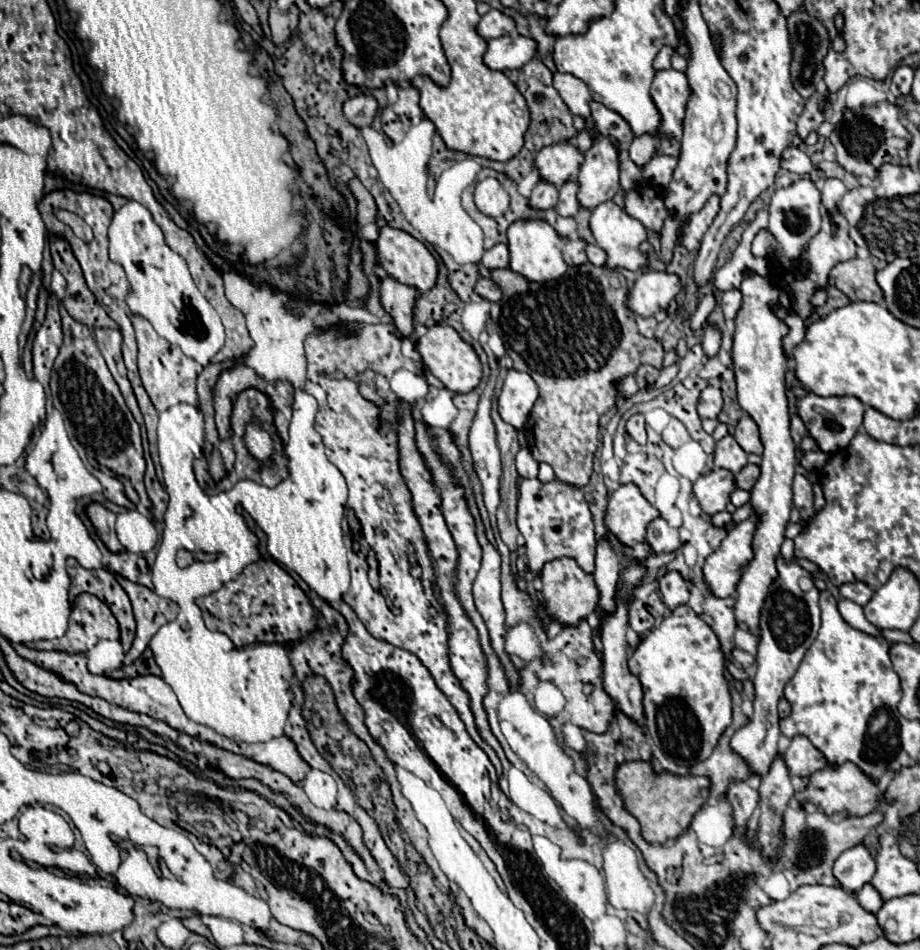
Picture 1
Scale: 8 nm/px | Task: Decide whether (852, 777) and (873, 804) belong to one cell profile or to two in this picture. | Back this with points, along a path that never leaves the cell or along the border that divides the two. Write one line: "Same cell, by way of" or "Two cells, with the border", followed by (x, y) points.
Same cell, by way of (863, 792)

